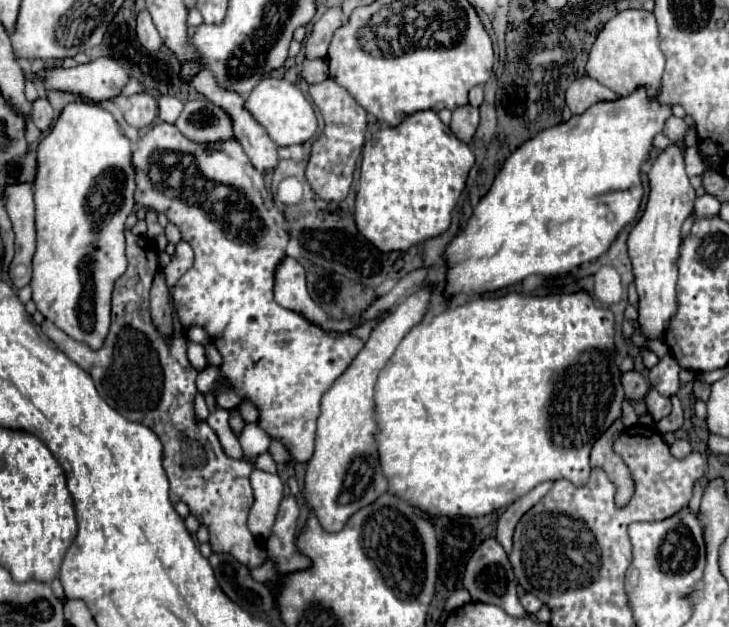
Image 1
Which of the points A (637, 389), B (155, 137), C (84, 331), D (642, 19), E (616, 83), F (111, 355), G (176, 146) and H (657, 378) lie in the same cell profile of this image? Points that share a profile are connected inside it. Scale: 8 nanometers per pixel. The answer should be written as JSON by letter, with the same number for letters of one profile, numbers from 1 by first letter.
{"A":1,"B":2,"C":3,"D":4,"E":4,"F":5,"G":2,"H":6}

